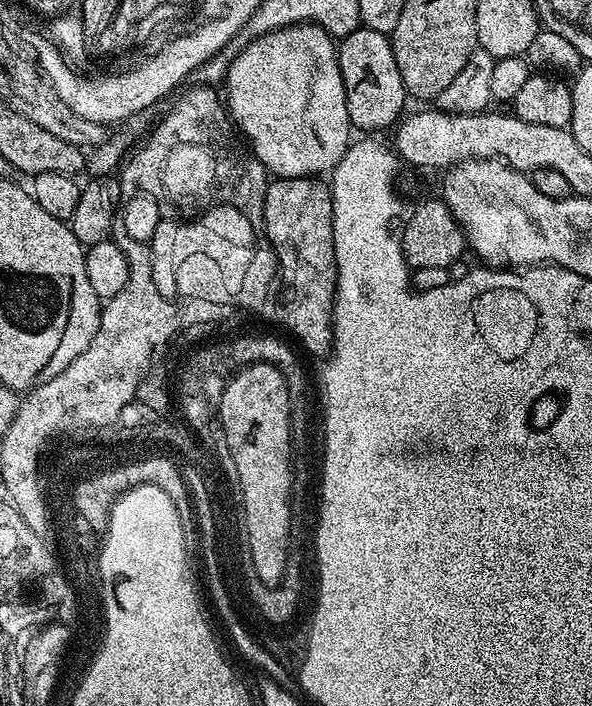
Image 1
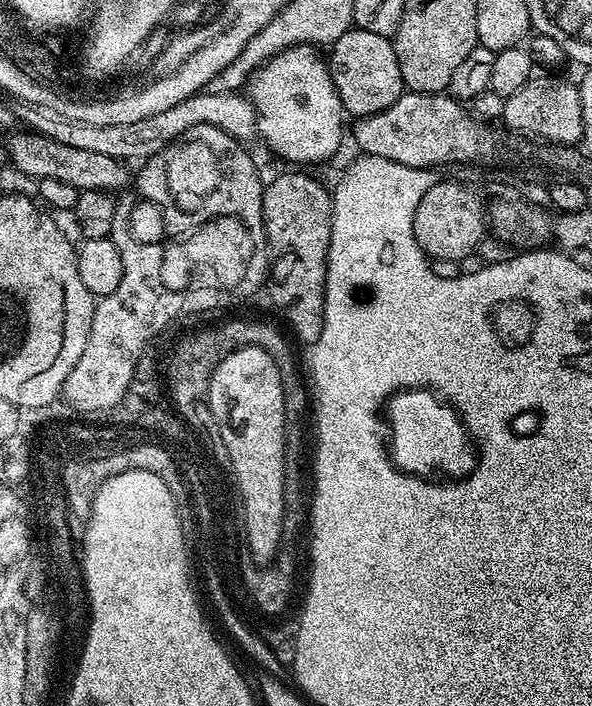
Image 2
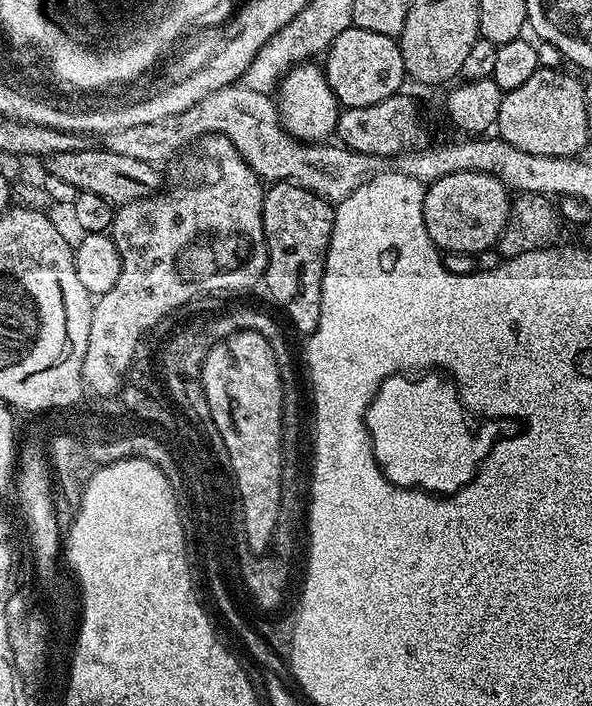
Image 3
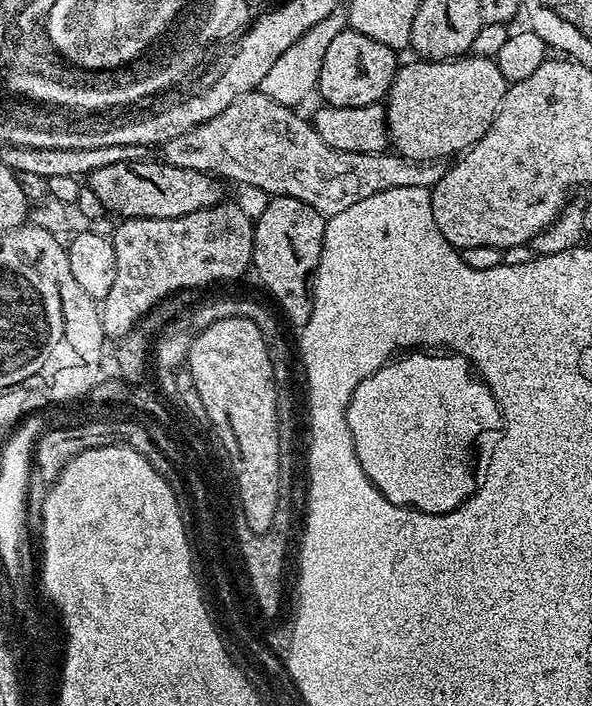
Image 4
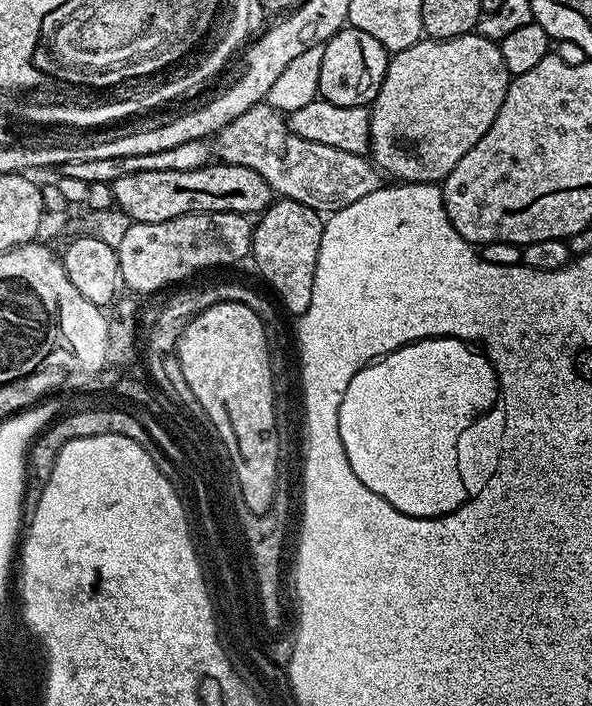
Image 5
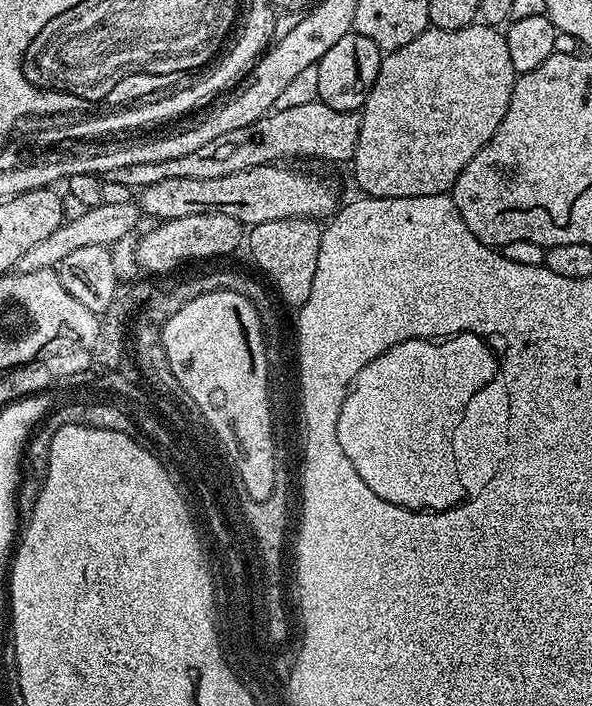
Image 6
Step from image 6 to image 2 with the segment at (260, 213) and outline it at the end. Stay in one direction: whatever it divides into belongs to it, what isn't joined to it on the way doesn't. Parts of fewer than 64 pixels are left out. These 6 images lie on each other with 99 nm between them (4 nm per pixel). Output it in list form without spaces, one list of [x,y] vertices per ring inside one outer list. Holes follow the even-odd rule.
[[[19,130],[6,141],[8,149],[8,160],[22,174],[33,176],[41,181],[46,178],[58,178],[58,182],[66,182],[70,186],[80,189],[81,192],[94,190],[95,188],[104,191],[117,190],[128,180],[128,172],[123,163],[106,154],[97,154],[91,150],[81,150],[75,146],[65,146],[62,142],[54,142],[41,132],[31,130]]]

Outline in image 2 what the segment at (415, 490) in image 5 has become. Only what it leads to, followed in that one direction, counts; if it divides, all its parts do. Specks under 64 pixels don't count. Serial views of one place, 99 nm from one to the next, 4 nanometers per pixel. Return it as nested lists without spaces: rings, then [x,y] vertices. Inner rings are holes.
[[[427,390],[397,392],[387,401],[386,420],[392,423],[390,455],[397,468],[425,478],[433,474],[444,478],[463,478],[476,465],[474,448],[464,425],[456,413],[433,393]]]

